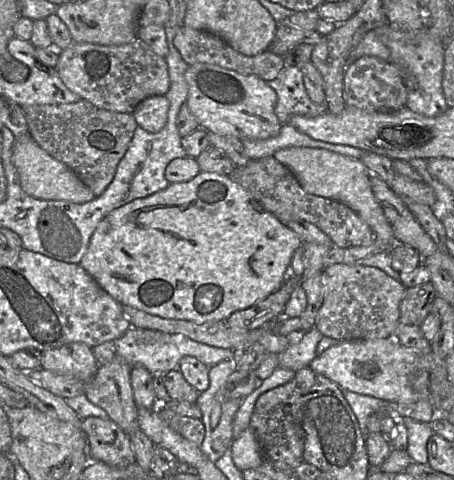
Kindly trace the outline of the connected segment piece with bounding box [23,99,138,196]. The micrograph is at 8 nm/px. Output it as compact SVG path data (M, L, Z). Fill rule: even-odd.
M87 100L23 107L28 132L53 158L67 165L98 196L112 182L138 127L132 113L99 108Z

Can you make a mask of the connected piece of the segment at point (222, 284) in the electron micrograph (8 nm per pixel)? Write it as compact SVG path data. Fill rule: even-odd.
M201 171L191 180L170 183L165 189L134 199L109 212L95 228L87 251L79 264L103 290L122 305L132 306L164 318L203 323L226 320L235 311L248 308L276 291L288 275L292 257L302 243L300 237L292 229L263 208L263 205L248 190L229 175Z

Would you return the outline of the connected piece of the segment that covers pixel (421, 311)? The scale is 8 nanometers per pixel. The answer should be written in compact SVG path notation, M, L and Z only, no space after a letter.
M431 282L407 288L400 302L399 322L421 326L431 312L436 290Z

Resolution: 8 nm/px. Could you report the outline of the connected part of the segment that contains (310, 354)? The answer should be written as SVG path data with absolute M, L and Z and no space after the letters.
M315 326L307 332L301 329L290 333L286 336L289 340L289 346L277 355L279 367L297 371L301 368L309 366L310 362L318 354L321 354L317 352L317 345L323 336L324 335Z

